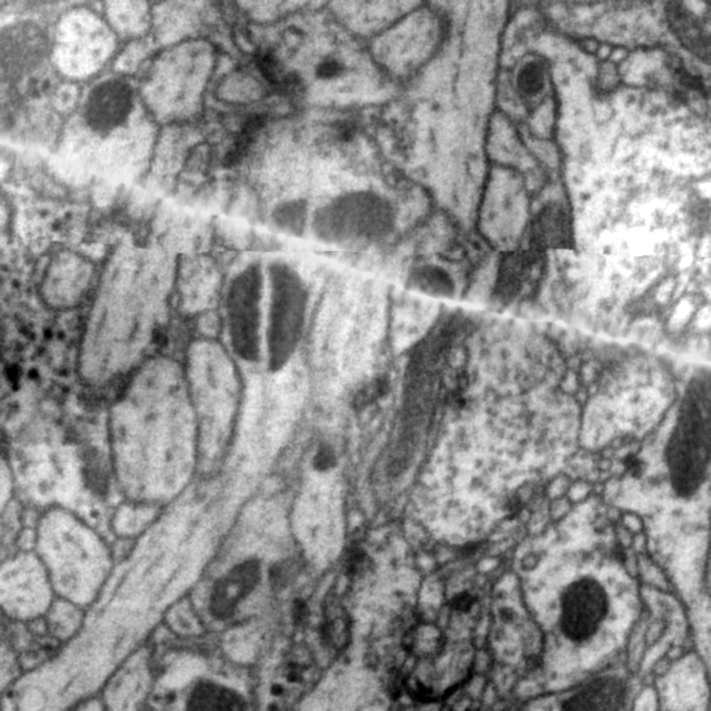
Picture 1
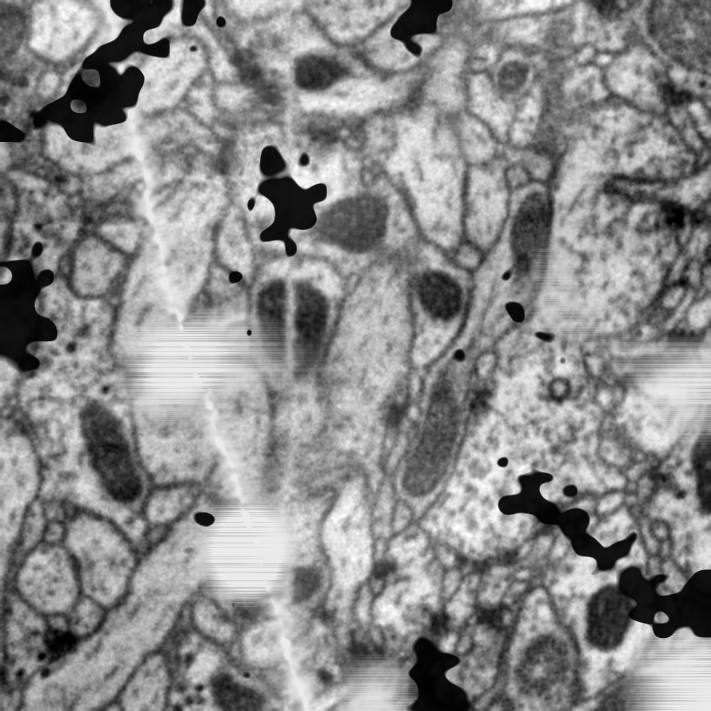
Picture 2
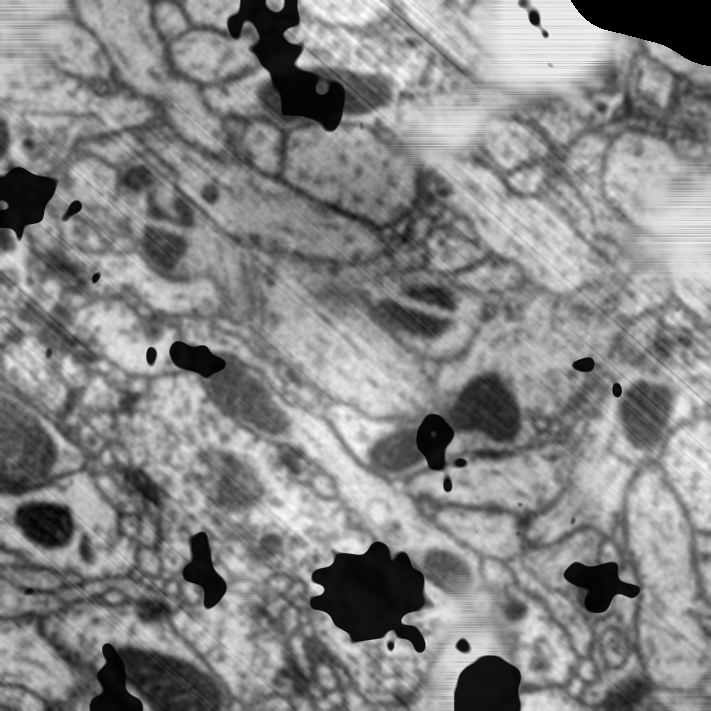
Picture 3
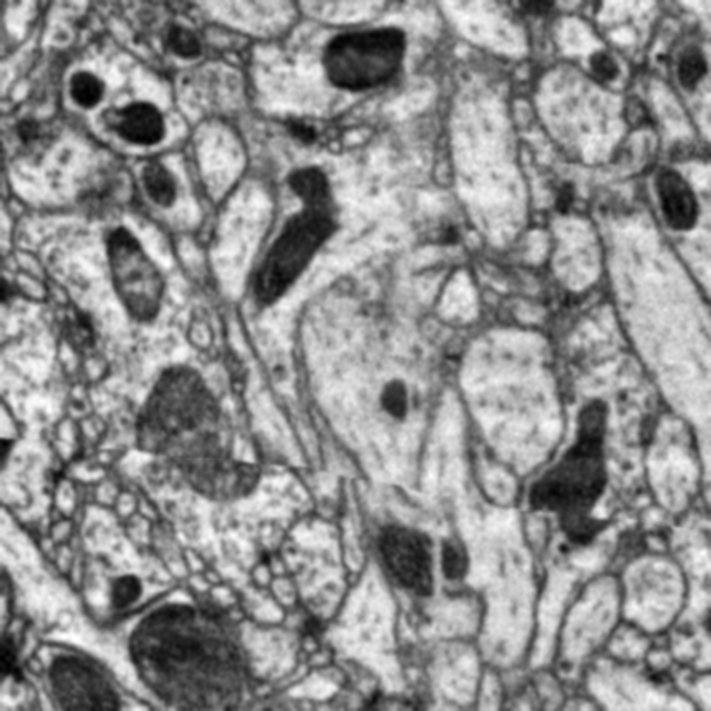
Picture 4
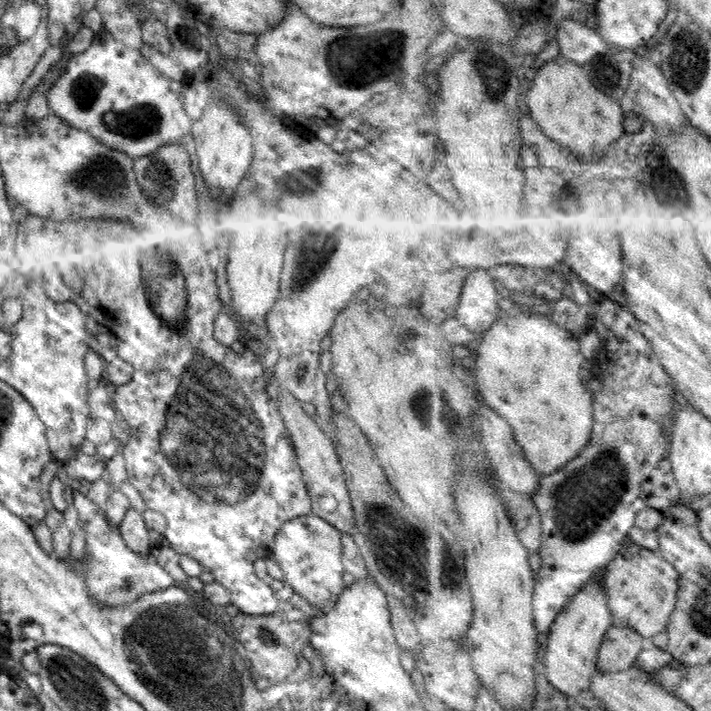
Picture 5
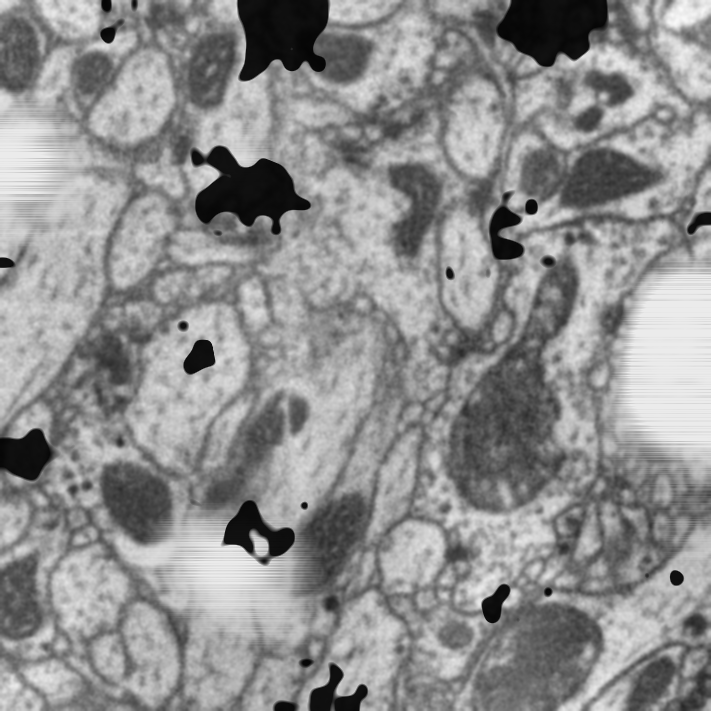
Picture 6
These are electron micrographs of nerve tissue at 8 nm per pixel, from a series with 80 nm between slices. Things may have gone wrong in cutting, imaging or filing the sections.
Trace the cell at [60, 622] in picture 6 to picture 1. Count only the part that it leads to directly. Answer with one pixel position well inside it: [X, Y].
[19, 586]

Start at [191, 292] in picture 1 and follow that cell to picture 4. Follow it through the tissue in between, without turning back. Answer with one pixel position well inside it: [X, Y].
[460, 304]

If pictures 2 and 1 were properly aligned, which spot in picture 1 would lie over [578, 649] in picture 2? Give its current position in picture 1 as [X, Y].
[552, 636]

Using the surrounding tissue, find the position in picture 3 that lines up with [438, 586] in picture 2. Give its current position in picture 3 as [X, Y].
[120, 366]

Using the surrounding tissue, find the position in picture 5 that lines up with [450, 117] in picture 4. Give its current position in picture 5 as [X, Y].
[452, 119]

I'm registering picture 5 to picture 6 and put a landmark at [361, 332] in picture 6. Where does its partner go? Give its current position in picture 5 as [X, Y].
[361, 331]

